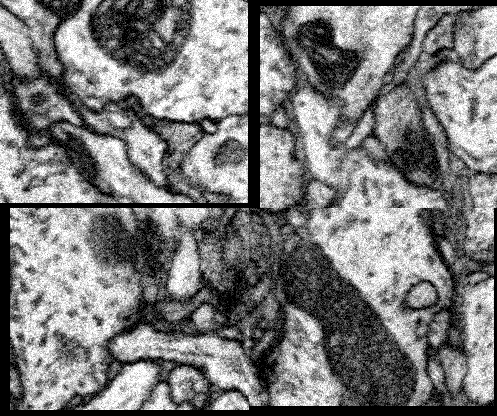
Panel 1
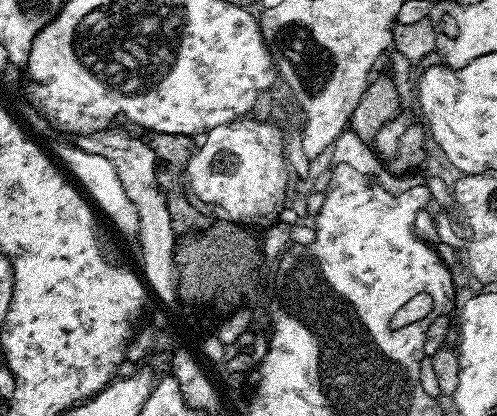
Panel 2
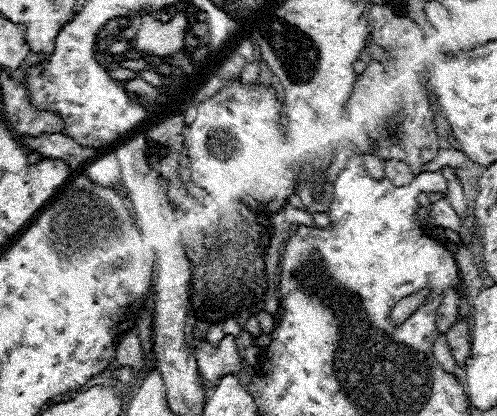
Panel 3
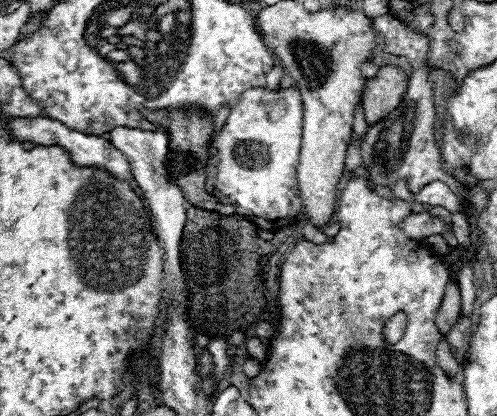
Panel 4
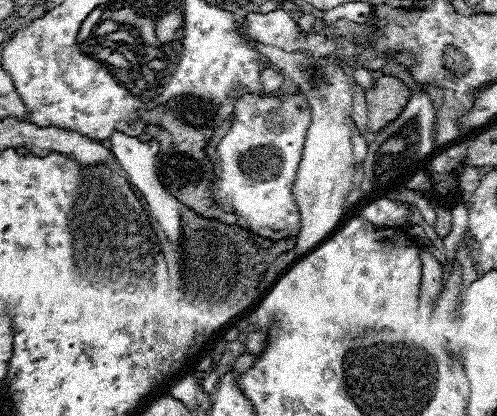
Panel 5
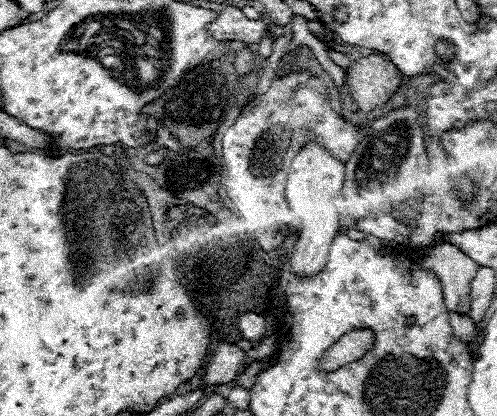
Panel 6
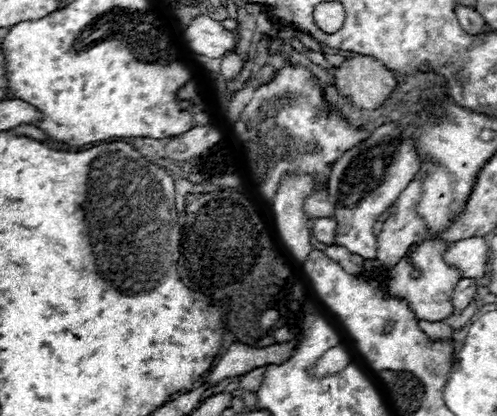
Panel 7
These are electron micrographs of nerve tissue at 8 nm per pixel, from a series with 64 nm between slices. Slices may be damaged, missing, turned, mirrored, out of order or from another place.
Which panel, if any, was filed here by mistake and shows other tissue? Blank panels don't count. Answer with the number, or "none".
none

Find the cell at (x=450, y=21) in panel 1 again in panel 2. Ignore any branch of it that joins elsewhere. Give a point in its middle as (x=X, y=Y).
(x=415, y=41)

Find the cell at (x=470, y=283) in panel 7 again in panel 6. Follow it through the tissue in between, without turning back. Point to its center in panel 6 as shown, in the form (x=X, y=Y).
(x=482, y=291)

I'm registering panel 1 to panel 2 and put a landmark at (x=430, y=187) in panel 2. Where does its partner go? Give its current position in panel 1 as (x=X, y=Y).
(x=447, y=189)

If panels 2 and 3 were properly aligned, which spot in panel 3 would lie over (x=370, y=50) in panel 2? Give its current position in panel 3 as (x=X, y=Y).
(x=358, y=41)

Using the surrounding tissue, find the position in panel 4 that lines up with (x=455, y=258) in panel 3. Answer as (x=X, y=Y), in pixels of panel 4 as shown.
(x=454, y=267)

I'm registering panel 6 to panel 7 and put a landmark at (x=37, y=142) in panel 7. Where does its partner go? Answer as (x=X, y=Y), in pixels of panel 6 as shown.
(x=16, y=152)

